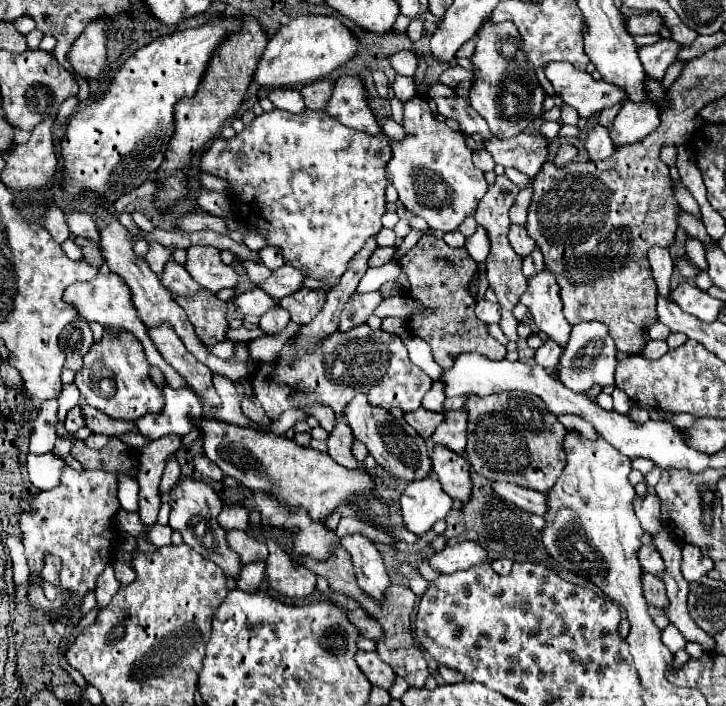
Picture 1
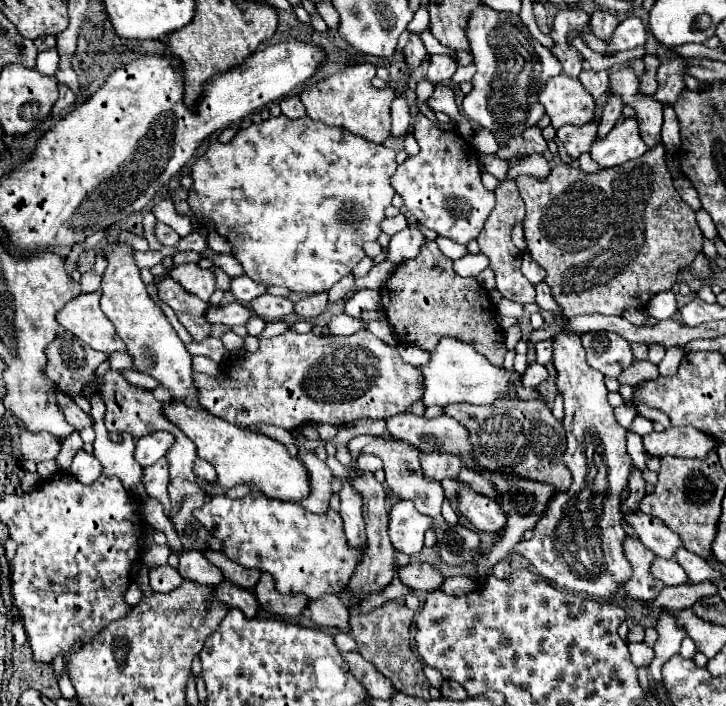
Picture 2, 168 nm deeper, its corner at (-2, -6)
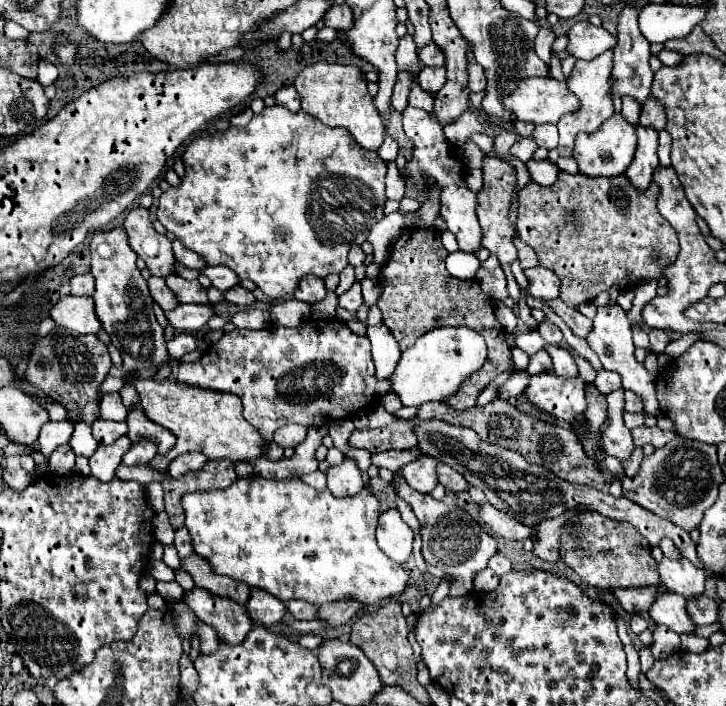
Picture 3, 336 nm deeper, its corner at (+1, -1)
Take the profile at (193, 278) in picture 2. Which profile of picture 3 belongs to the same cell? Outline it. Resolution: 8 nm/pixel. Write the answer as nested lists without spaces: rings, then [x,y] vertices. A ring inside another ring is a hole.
[[[169,275],[167,287],[173,291],[179,303],[209,303],[207,291],[201,287],[199,281],[185,281],[179,275]]]

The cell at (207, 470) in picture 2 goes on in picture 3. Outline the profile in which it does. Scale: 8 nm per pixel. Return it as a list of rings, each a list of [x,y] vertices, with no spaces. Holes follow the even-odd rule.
[[[183,453],[183,455],[179,455],[177,459],[173,459],[171,461],[171,465],[169,465],[169,475],[171,477],[179,477],[179,475],[183,475],[183,473],[187,473],[187,471],[197,471],[197,469],[201,469],[203,465],[205,465],[205,455],[201,455],[201,453]]]

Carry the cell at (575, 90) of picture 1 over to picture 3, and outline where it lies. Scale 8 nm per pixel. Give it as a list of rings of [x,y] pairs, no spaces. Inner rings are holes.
[[[553,77],[521,79],[513,93],[503,97],[503,109],[513,113],[517,121],[541,125],[557,123],[561,115],[577,111],[577,97],[569,93],[567,83]]]

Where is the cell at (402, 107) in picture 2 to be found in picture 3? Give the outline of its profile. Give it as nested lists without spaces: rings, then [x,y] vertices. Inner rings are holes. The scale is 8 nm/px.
[[[387,135],[385,141],[383,141],[383,145],[381,145],[381,149],[377,151],[377,155],[379,155],[379,159],[381,159],[383,163],[395,161],[395,159],[397,159],[397,141],[395,141],[391,135]]]

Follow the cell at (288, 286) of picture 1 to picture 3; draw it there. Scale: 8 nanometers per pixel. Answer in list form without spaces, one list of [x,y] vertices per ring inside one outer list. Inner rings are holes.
[[[203,267],[201,275],[209,277],[213,287],[217,287],[221,291],[227,291],[229,287],[235,287],[239,283],[239,277],[235,277],[233,271],[229,271],[227,267]]]

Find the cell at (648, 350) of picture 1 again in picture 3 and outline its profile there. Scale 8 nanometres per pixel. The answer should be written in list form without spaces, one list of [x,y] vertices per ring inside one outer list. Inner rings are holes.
[[[601,369],[601,371],[597,373],[593,385],[595,385],[595,389],[597,389],[601,395],[609,395],[611,391],[621,389],[621,377],[619,377],[617,373],[613,373],[613,371]]]

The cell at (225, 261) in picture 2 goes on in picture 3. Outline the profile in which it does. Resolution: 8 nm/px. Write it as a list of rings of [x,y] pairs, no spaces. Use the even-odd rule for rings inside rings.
[[[179,239],[173,241],[173,255],[175,255],[175,261],[189,267],[189,269],[203,269],[205,263],[201,261],[201,257],[189,249],[183,247],[183,243]]]

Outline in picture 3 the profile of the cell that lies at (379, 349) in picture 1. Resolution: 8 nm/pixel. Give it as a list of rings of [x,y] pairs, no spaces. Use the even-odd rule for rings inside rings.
[[[333,319],[333,323],[319,323],[319,321],[303,321],[301,325],[297,327],[285,327],[285,325],[277,325],[277,323],[271,323],[267,325],[265,329],[259,329],[259,331],[251,331],[251,329],[233,329],[231,333],[225,333],[217,343],[213,343],[199,361],[195,363],[179,363],[179,369],[177,369],[177,381],[181,383],[187,383],[187,385],[199,385],[199,387],[205,387],[205,389],[215,389],[215,391],[231,391],[235,393],[237,397],[241,397],[243,401],[243,417],[253,425],[257,427],[259,435],[265,439],[265,441],[271,441],[273,439],[273,433],[279,429],[279,427],[285,427],[289,423],[297,423],[297,425],[305,425],[305,427],[319,427],[319,425],[331,425],[335,421],[341,421],[341,419],[349,419],[353,413],[357,411],[365,411],[371,407],[371,401],[375,403],[375,397],[377,395],[385,395],[389,391],[389,381],[377,381],[375,377],[375,365],[373,365],[373,359],[371,359],[371,345],[369,345],[369,339],[367,337],[357,337],[349,327],[347,323],[343,321],[337,321]]]

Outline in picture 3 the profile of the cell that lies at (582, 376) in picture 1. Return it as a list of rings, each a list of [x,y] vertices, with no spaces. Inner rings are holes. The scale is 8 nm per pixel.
[[[613,285],[607,293],[609,293],[609,305],[597,307],[597,315],[593,319],[593,331],[587,337],[589,347],[599,355],[599,359],[603,363],[603,369],[619,373],[623,387],[631,389],[631,391],[635,391],[637,395],[643,397],[645,413],[657,417],[659,415],[659,403],[657,403],[657,397],[655,397],[655,379],[653,379],[653,375],[647,373],[647,369],[641,363],[637,363],[637,359],[633,355],[635,347],[633,347],[633,337],[631,337],[631,323],[627,319],[627,313],[617,303],[617,297],[619,297],[621,289],[617,285]]]

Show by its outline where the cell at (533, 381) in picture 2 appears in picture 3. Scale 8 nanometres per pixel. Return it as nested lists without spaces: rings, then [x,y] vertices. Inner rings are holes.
[[[517,371],[515,375],[511,375],[511,377],[497,389],[497,399],[509,401],[509,399],[519,397],[519,395],[523,393],[523,389],[525,389],[527,379],[529,379],[527,371]]]

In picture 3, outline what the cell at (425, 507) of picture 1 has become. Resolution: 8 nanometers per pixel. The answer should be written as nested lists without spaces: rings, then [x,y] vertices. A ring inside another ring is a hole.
[[[389,509],[381,513],[379,525],[377,525],[377,543],[381,551],[399,565],[403,565],[411,557],[413,531],[401,519],[397,509]]]

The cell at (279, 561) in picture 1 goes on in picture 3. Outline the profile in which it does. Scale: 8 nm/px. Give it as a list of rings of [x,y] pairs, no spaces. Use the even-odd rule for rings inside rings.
[[[251,589],[251,597],[245,607],[251,621],[259,623],[261,627],[271,627],[285,615],[285,603],[271,599],[271,595],[261,589]]]

